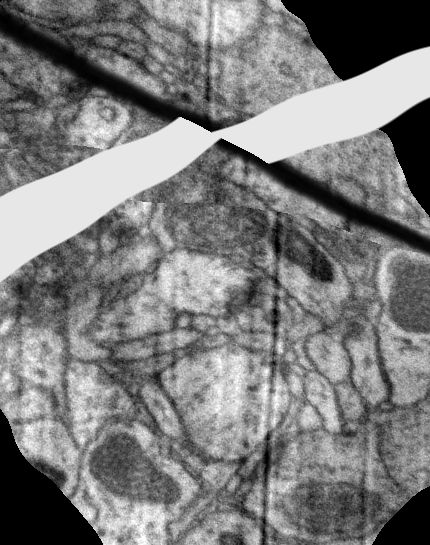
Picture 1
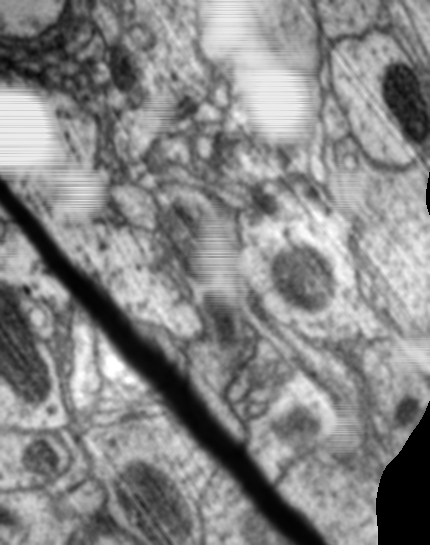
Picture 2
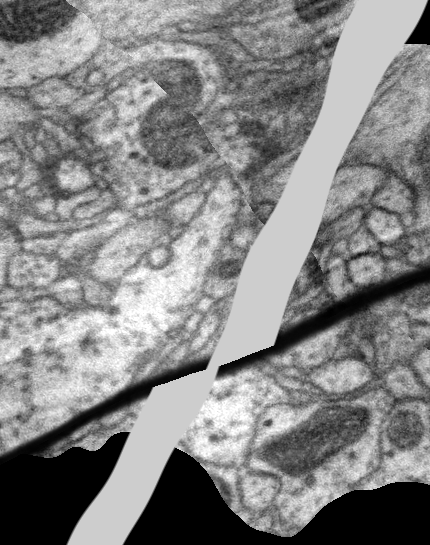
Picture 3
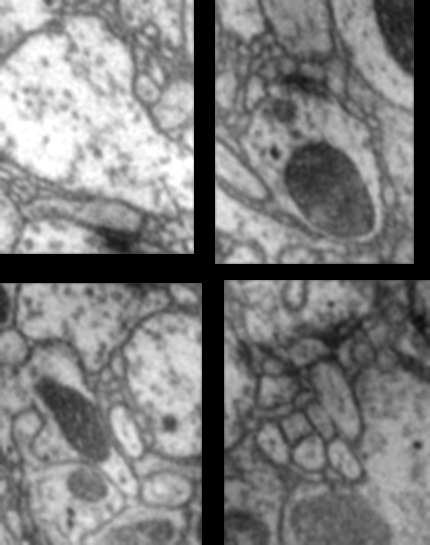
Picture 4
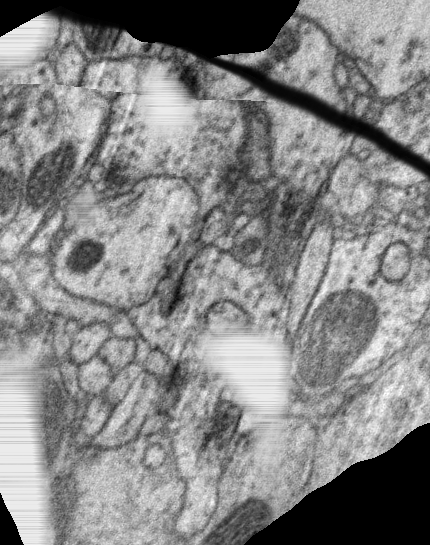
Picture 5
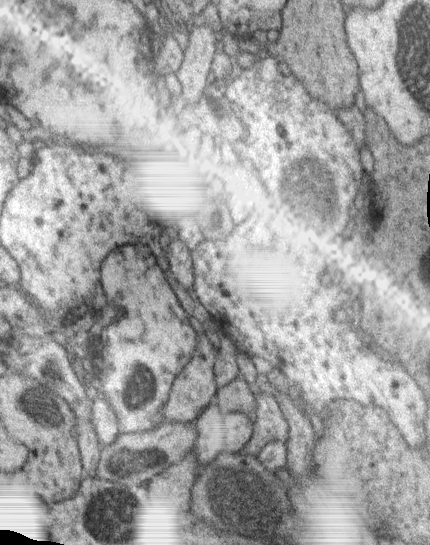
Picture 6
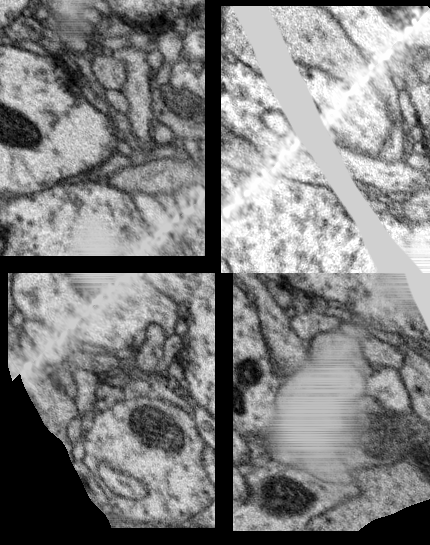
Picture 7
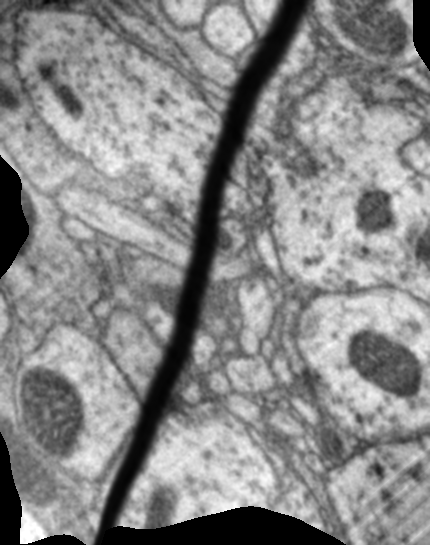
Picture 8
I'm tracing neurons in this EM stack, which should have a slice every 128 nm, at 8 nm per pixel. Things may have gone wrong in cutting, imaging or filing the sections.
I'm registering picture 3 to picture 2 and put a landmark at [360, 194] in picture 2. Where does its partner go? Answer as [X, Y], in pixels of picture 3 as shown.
[108, 60]

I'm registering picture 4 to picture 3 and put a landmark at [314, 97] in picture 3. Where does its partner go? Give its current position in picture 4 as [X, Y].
[400, 354]

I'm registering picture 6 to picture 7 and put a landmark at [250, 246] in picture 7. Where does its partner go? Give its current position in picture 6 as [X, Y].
[222, 261]

